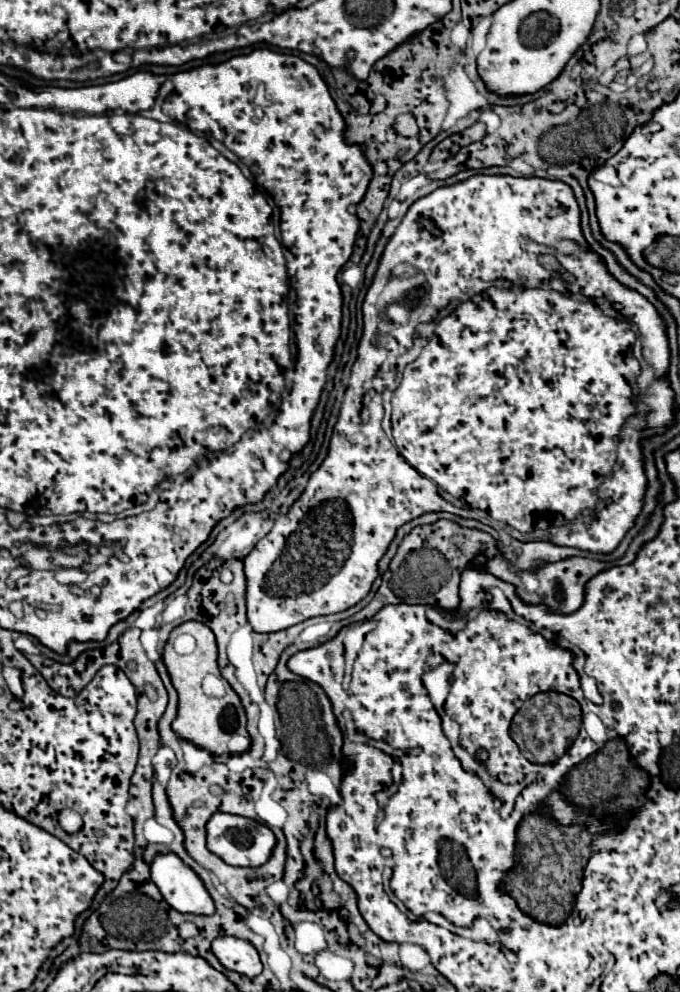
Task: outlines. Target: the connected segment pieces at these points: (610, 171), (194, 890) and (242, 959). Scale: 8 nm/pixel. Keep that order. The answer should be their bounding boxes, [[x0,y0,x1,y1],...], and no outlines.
[[592,165,621,186],[151,854,215,914],[211,936,263,976]]

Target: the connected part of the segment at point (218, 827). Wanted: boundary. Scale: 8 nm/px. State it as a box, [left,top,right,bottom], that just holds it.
[207,812,277,868]

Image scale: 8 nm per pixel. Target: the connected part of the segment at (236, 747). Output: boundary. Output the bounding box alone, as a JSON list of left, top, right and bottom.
[163,620,251,756]

